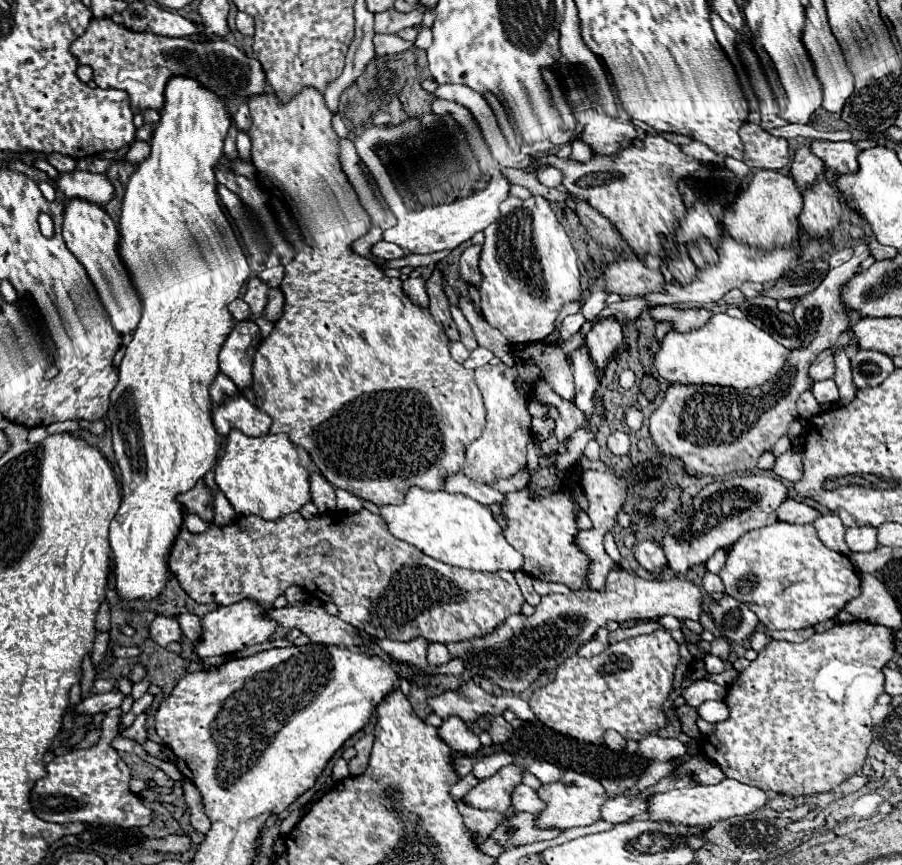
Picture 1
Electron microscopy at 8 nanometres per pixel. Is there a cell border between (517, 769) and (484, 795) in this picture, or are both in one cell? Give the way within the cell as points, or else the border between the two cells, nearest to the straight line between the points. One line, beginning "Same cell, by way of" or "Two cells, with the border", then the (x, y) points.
Same cell, by way of (500, 785), (483, 800)

